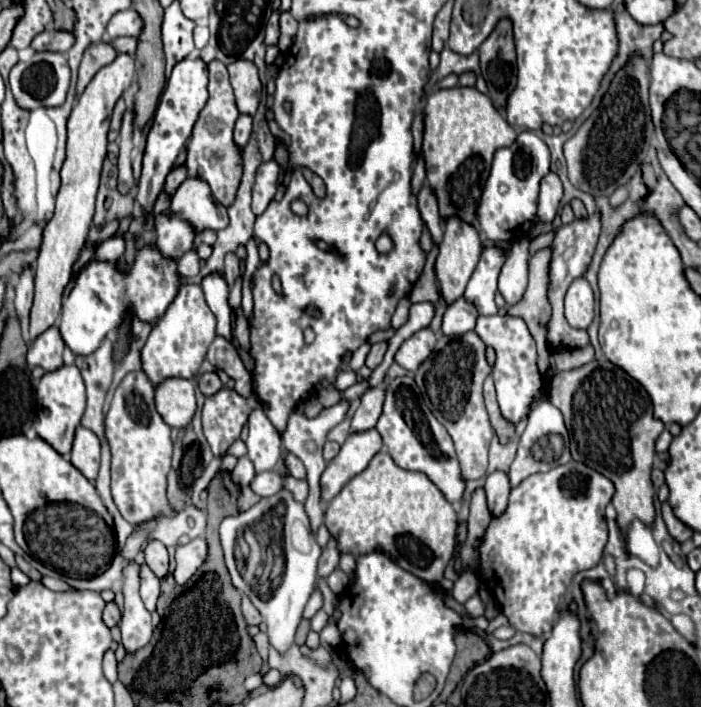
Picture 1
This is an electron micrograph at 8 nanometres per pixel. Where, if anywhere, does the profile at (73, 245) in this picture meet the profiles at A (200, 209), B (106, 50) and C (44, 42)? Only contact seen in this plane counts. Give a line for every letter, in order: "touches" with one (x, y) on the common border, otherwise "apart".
A: apart
B: touches (96, 73)
C: apart

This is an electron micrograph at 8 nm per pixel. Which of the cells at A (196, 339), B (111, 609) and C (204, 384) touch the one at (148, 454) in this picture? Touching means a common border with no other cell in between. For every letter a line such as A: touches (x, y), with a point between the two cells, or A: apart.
A: touches (147, 376)
B: apart
C: apart

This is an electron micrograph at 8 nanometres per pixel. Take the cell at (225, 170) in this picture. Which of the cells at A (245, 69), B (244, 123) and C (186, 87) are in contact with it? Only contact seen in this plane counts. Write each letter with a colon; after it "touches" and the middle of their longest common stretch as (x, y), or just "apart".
A: touches (233, 90)
B: touches (233, 133)
C: touches (204, 105)

